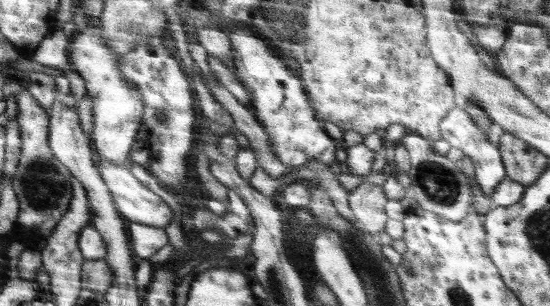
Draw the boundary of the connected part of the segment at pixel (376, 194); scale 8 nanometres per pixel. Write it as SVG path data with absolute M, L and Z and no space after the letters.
M365 181L348 193L348 204L356 222L366 233L375 236L385 231L388 216L384 207L387 201L381 186Z

